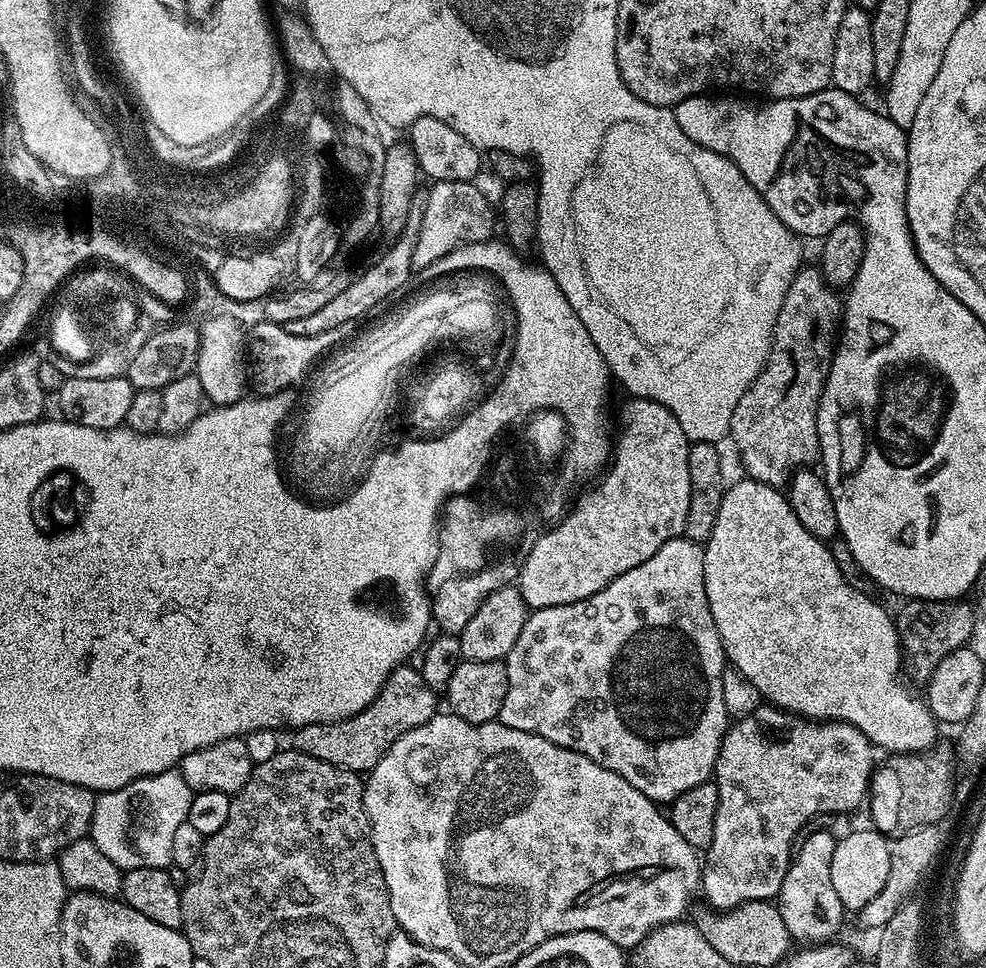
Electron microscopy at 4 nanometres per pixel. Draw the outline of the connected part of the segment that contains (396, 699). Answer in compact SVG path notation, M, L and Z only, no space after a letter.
M401 666L395 668L388 675L387 682L380 688L380 693L376 695L374 702L370 702L358 714L354 714L345 720L329 720L327 724L308 722L305 723L303 728L295 729L295 751L305 752L306 754L310 754L310 758L318 758L322 762L330 762L330 766L345 768L357 774L371 772L372 767L384 757L386 750L390 750L390 746L394 746L394 742L398 742L398 738L402 738L402 734L406 734L418 726L422 726L431 716L437 715L437 693L432 692L430 686L426 686L419 667L408 667Z

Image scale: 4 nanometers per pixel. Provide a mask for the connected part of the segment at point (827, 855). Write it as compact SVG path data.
M831 831L810 834L795 849L792 863L780 887L778 907L793 941L815 946L831 941L846 917L846 910L830 882L830 862L834 858L837 837Z

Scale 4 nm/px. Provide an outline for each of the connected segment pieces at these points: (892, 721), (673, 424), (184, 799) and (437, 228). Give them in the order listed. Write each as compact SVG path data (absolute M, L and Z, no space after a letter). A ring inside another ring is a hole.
M743 478L736 485L729 487L722 498L722 506L718 510L718 522L714 522L714 530L710 534L704 549L704 585L706 598L710 606L710 614L714 618L714 626L720 635L727 663L741 675L750 685L758 690L761 697L769 705L783 708L785 712L822 722L839 722L852 724L866 739L872 741L877 749L885 748L888 754L907 754L921 752L930 748L936 741L937 721L934 719L927 703L920 700L900 681L900 664L902 668L902 649L900 633L896 630L893 613L888 613L876 600L868 597L867 591L860 591L848 584L839 569L838 562L831 556L829 545L823 540L814 538L802 522L798 522L798 514L790 506L787 495L779 488L771 488L751 478Z
M639 398L629 401L620 412L620 437L617 440L615 437L610 463L599 477L600 485L586 493L576 509L573 507L559 523L540 535L524 565L518 569L518 587L529 609L562 606L590 598L610 586L614 578L626 574L626 570L634 570L634 566L642 566L646 558L654 558L666 542L683 533L686 510L690 510L689 438L666 406Z
M178 770L143 776L113 792L97 795L90 839L121 870L168 868L173 863L176 835L187 821L193 798L190 785Z
M438 180L431 185L428 197L422 203L422 211L416 233L416 253L412 255L413 269L428 268L435 260L443 258L447 252L455 250L467 240L484 242L493 235L492 208L488 200L476 189L475 183L459 180Z

